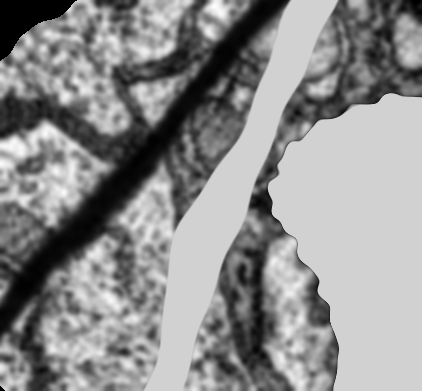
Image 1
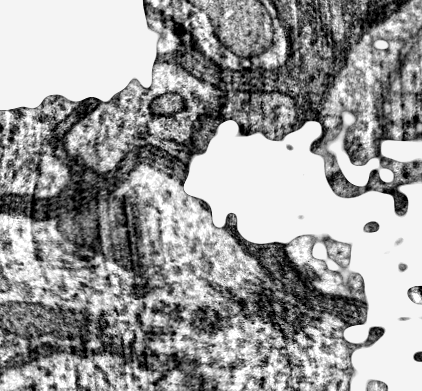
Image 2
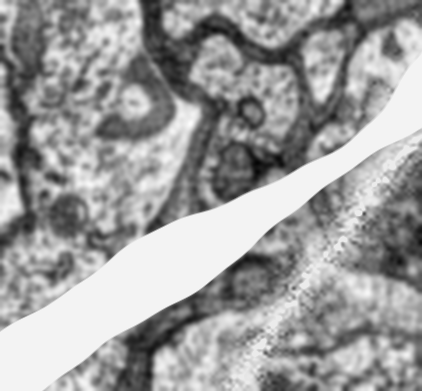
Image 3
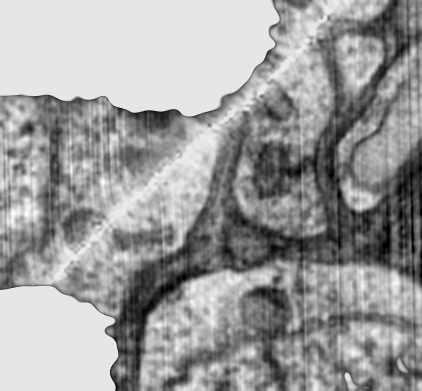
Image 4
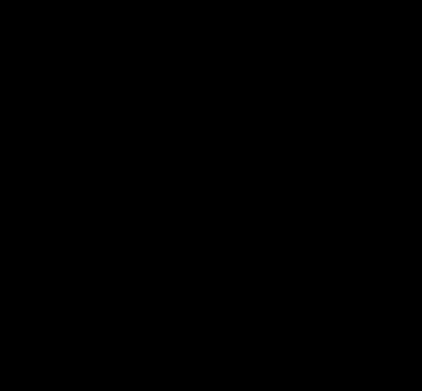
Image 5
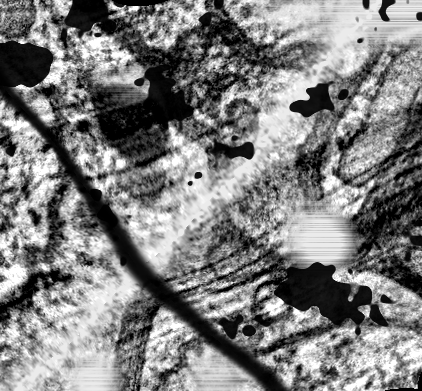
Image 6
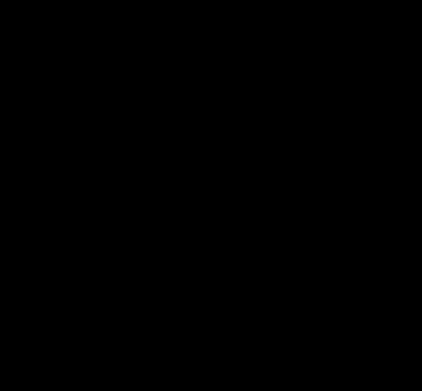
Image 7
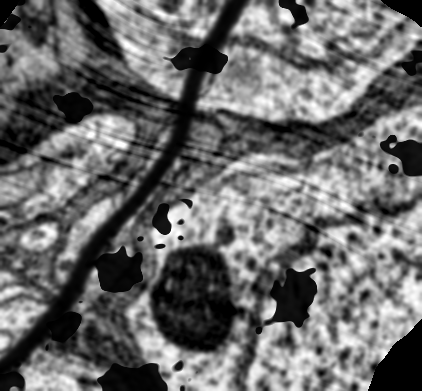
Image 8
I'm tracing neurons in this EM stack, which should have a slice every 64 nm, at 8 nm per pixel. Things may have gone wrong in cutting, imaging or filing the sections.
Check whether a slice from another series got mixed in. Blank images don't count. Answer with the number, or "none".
none

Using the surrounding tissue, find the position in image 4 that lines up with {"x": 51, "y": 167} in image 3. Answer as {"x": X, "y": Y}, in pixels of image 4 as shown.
{"x": 74, "y": 185}

